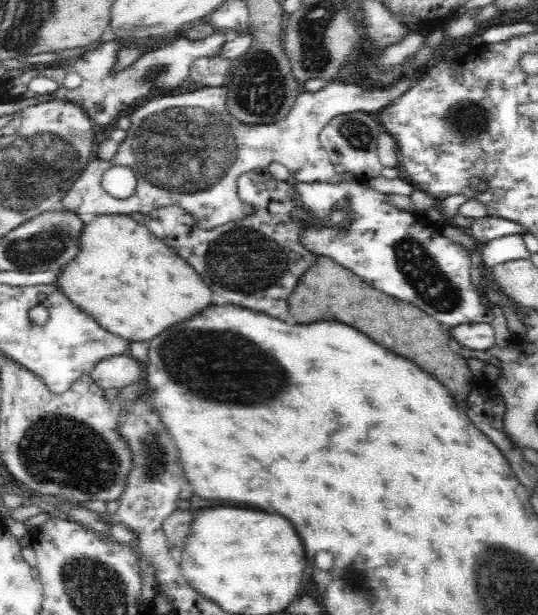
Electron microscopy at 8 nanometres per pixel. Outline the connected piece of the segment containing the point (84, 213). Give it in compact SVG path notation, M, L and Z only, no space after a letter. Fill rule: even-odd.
M402 79L394 86L377 89L365 89L357 84L335 83L329 80L318 90L311 92L299 92L296 95L293 107L288 111L285 119L274 124L247 125L233 117L227 109L227 89L225 87L205 86L203 89L193 89L181 95L161 95L145 105L133 109L129 113L129 129L126 137L119 142L119 147L114 158L105 160L99 158L90 161L80 174L79 179L67 190L61 198L59 208L62 211L74 213L84 223L91 221L95 216L103 214L131 215L131 213L151 213L154 209L161 209L171 204L177 204L187 210L198 226L205 231L229 223L229 221L241 221L255 213L255 208L249 200L239 197L237 179L257 169L266 169L271 163L281 163L288 169L290 176L296 183L325 182L339 185L341 174L333 169L333 164L321 145L319 135L324 125L331 118L341 114L365 111L373 113L381 107L388 106L407 86L414 80ZM114 165L130 167L137 176L135 193L127 199L115 199L111 197L101 185L104 170Z

